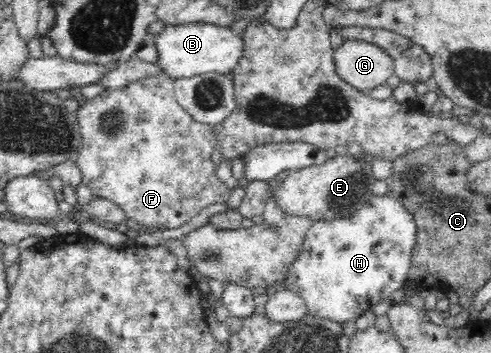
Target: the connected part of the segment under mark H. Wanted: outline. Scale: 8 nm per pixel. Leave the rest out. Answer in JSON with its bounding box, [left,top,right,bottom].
[284,194,417,324]

